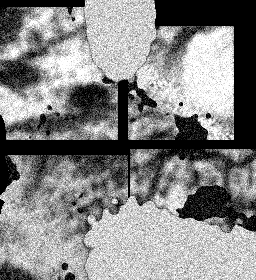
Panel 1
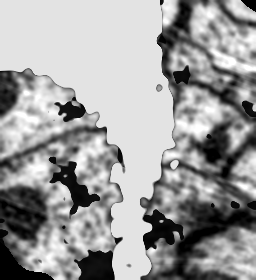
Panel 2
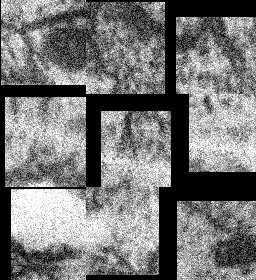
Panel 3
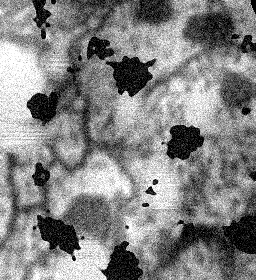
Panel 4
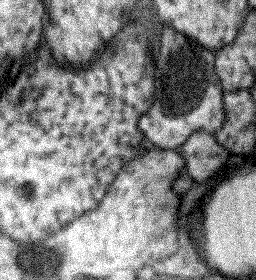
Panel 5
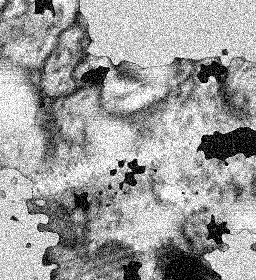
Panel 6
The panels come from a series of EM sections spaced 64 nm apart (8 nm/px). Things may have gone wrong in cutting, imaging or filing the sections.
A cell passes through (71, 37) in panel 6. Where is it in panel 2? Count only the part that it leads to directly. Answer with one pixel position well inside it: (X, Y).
(184, 60)

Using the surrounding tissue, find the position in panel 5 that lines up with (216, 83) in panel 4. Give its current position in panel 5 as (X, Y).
(40, 202)

